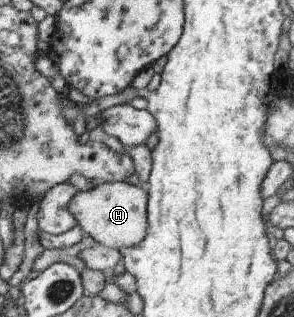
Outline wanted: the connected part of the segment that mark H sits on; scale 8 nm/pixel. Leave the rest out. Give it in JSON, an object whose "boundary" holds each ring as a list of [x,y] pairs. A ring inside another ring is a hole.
{"boundary":[[[125,181],[98,184],[88,191],[77,191],[67,203],[76,224],[101,246],[110,249],[140,243],[147,228],[146,191]]]}

